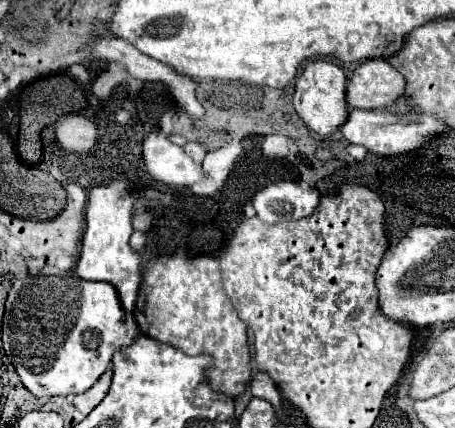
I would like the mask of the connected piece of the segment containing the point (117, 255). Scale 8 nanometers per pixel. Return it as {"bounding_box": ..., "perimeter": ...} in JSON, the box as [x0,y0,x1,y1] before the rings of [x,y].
{"bounding_box":[75,179,141,313],"perimeter":[[[115,179],[109,185],[97,185],[89,191],[85,221],[87,229],[83,235],[81,257],[77,261],[75,273],[85,281],[105,281],[117,289],[119,301],[123,301],[123,309],[127,313],[133,311],[139,283],[141,283],[141,255],[137,255],[129,247],[129,237],[133,233],[133,201],[135,193],[131,191],[131,183],[127,179]]]}

